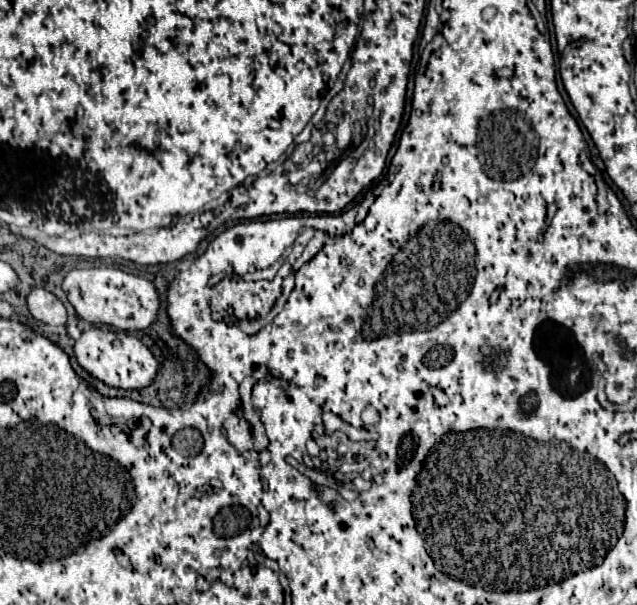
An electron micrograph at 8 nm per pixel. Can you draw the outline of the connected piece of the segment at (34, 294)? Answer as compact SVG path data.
M33 288L27 294L27 304L29 304L29 312L49 324L49 326L63 326L67 322L67 312L65 306L59 302L59 298L43 288Z

